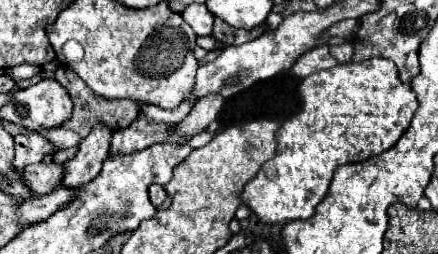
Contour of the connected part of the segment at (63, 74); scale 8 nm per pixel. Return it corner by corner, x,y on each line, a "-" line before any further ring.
67,64
57,66
55,80
63,82
67,92
71,92
71,100
73,100
73,116
63,126
77,132
79,136
87,136
91,132
91,128
99,122
105,122
111,130
127,128
127,124
131,124
131,120
135,120
137,114
139,114
139,104
135,104
133,100
107,100
107,98
91,92
91,88
87,84
83,84
83,80

